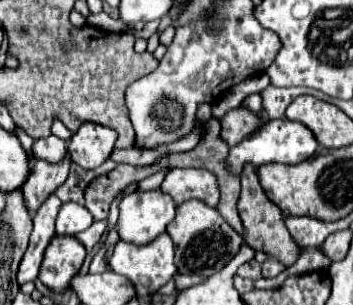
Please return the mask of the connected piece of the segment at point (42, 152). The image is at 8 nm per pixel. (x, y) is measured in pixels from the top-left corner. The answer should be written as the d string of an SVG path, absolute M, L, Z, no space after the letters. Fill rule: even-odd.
M46 136L46 138L36 138L32 144L30 154L36 160L46 160L46 162L60 162L66 156L66 142L60 140L58 136Z

